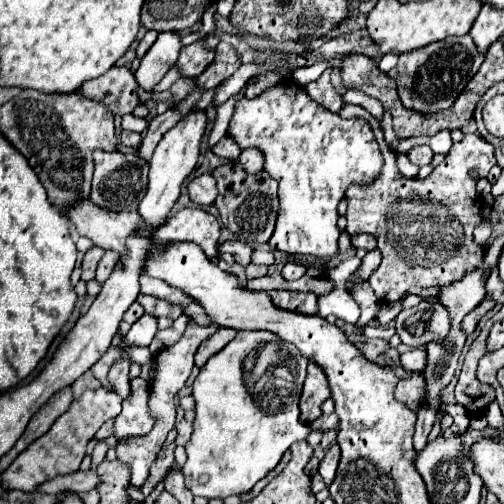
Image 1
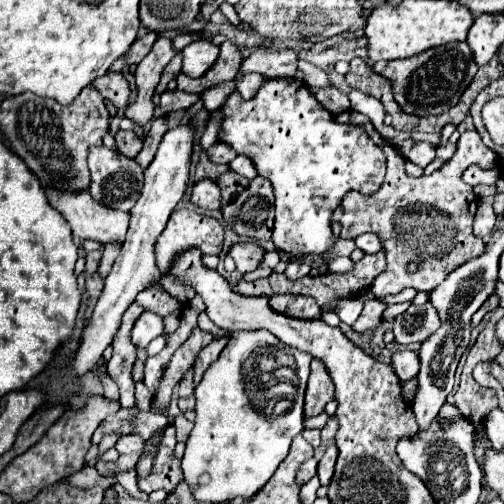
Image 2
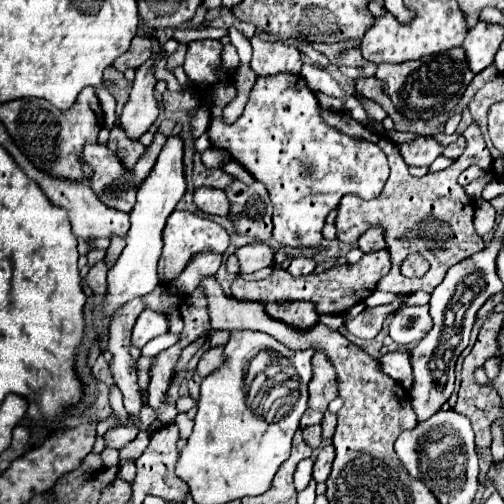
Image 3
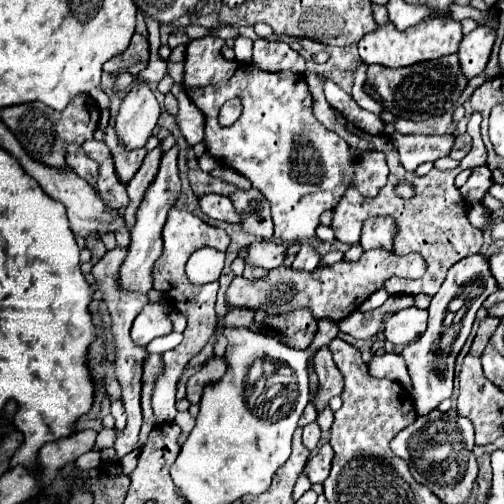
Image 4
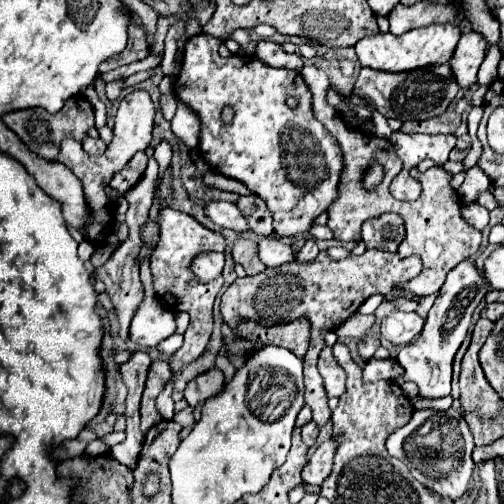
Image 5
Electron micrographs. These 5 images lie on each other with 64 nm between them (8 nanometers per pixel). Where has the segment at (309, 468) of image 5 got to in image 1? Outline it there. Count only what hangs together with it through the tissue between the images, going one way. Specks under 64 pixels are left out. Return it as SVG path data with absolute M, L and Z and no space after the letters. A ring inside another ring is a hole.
M332 444L332 446L328 448L324 460L320 462L320 468L318 468L318 472L320 472L320 476L322 476L322 480L324 480L326 486L330 486L330 482L334 480L338 462L340 462L340 448L338 448L338 444Z

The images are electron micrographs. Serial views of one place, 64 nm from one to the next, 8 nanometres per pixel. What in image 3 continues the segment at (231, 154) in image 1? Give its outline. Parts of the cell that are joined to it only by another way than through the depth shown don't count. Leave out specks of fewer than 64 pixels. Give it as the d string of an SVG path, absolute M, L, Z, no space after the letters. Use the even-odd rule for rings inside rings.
M208 148L206 152L202 152L202 164L206 168L220 168L224 162L228 162L226 152L216 152L214 148Z

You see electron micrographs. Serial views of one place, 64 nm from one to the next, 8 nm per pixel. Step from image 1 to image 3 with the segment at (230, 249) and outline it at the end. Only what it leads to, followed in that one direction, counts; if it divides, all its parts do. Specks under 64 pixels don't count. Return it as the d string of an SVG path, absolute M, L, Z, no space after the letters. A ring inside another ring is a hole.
M252 242L248 246L242 246L236 256L240 260L240 272L256 272L266 266L274 266L274 250L266 246L264 242Z

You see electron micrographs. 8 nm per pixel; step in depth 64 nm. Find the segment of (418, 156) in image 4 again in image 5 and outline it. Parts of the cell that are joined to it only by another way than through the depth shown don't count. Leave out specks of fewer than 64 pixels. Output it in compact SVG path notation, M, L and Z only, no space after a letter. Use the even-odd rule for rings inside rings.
M394 132L390 138L396 154L406 164L406 170L416 166L420 160L434 160L438 166L442 166L448 160L448 152L452 150L452 142L456 142L456 136L424 136L424 134L402 134Z

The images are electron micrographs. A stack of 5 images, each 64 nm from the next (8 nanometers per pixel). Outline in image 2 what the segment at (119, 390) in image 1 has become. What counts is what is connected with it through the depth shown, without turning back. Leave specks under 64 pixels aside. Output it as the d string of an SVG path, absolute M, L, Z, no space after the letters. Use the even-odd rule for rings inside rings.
M132 304L124 318L122 324L112 340L112 358L108 362L108 376L118 384L120 388L120 406L122 408L134 408L134 380L132 380L132 366L136 362L136 346L130 342L130 330L138 316L144 310L138 304Z

